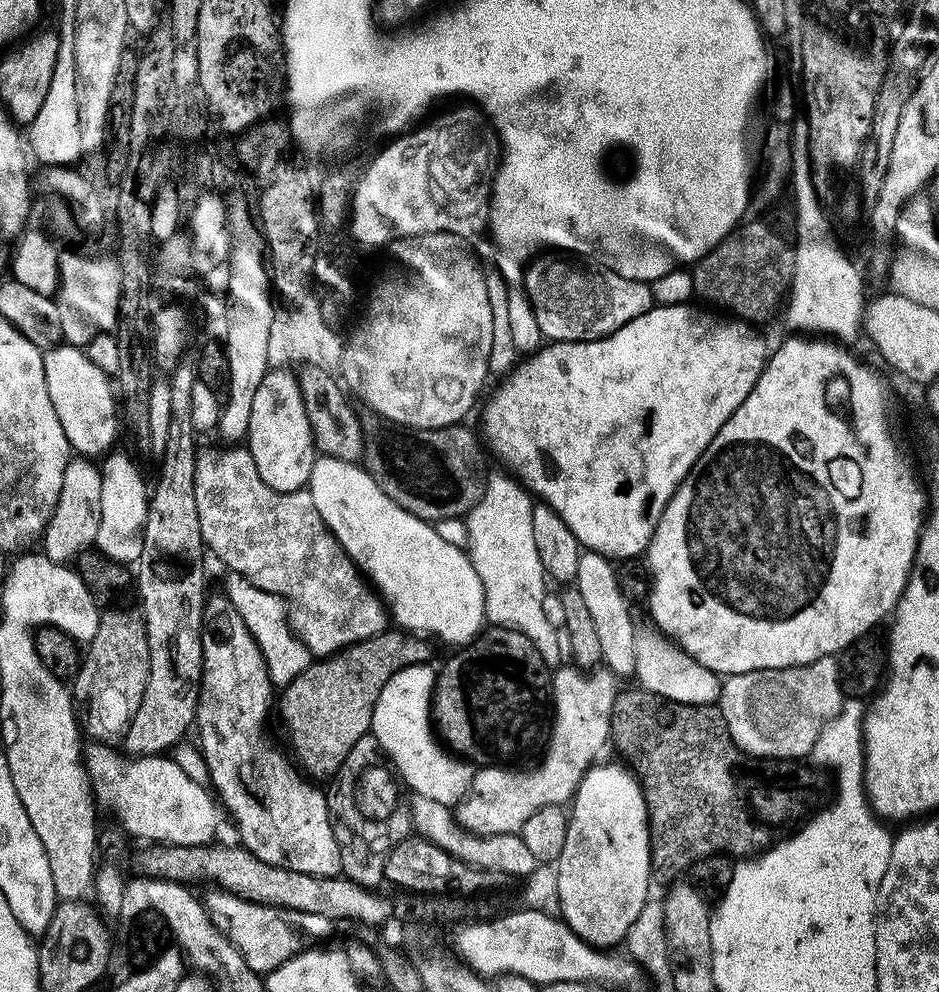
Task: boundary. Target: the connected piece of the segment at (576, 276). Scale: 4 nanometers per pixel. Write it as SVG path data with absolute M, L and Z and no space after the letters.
M540 254L524 269L524 292L528 296L530 315L538 318L538 326L549 341L600 340L618 331L626 322L646 314L654 307L651 283L622 278L614 270L592 258L579 254Z

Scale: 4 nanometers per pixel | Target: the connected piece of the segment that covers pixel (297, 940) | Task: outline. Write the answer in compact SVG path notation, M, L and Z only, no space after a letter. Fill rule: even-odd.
M215 886L207 889L202 903L214 926L228 941L237 948L250 970L257 974L273 972L282 962L304 951L306 946L316 946L331 934L334 921L322 918L322 914L306 914L302 910L272 908L268 904L255 904L243 900L232 892Z

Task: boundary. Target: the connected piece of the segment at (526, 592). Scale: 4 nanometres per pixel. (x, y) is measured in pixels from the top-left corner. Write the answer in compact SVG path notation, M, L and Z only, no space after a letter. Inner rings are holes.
M503 475L487 477L480 501L468 511L466 517L469 532L467 547L470 549L471 559L480 562L484 556L484 548L488 551L488 561L484 565L481 563L478 568L484 587L484 615L489 625L513 628L526 634L538 654L542 654L545 665L556 666L561 663L562 636L557 628L550 626L542 611L546 577L538 558L538 549L534 546L534 500L515 476Z

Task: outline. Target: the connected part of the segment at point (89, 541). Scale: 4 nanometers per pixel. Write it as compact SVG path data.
M73 458L68 461L62 478L62 494L42 537L43 555L54 562L67 565L75 556L80 556L95 545L101 515L101 469L91 459Z

